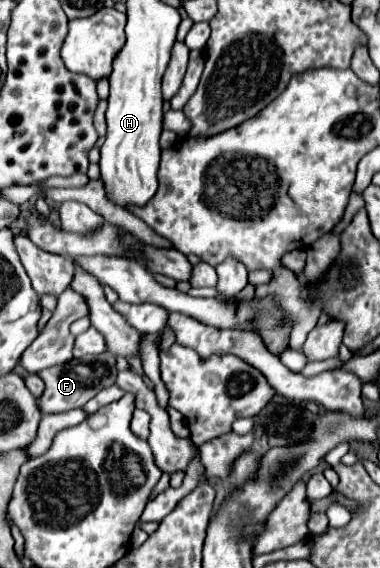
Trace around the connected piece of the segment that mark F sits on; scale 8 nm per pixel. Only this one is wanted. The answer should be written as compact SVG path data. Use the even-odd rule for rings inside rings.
M102 353L100 357L82 357L82 359L72 359L62 365L48 367L40 371L38 375L42 377L46 389L38 399L38 407L44 415L50 413L66 413L70 409L84 407L100 389L110 387L116 381L116 361L112 353Z

